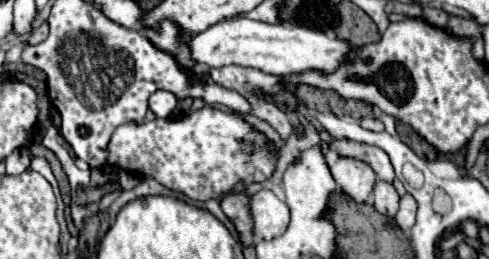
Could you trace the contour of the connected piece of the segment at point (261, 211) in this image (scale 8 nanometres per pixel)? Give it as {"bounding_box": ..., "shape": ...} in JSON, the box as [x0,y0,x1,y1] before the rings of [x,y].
{"bounding_box":[251,190,289,240],"shape":[[[259,190],[251,196],[251,214],[255,220],[255,238],[271,240],[289,226],[289,206],[271,190]]]}

